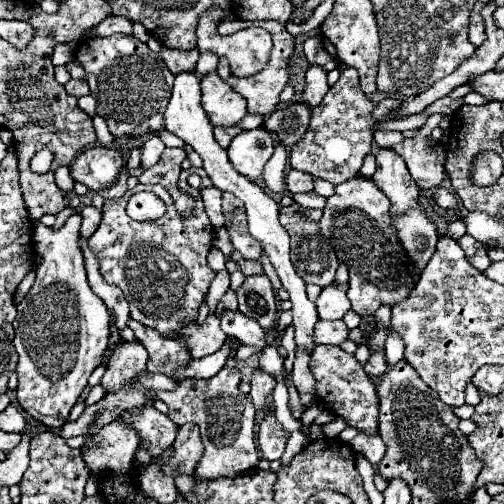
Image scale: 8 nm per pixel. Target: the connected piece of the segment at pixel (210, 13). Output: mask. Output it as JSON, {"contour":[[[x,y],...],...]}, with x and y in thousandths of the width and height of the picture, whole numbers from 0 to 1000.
{"contour":[[[415,16],[411,24],[403,24],[403,32],[395,36],[391,48],[391,95],[399,107],[407,103],[423,103],[435,115],[446,111],[454,119],[458,131],[470,131],[470,151],[502,151],[510,143],[518,143],[538,111],[538,67],[522,56],[502,56],[502,60],[478,60],[474,67],[458,67],[458,71],[438,71],[431,63],[431,36],[442,28],[442,20],[435,16]]]}

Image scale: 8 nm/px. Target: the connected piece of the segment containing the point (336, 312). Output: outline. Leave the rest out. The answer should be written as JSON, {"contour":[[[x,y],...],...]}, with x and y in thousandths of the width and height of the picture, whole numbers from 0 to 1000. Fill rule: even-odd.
{"contour":[[[657,563],[637,575],[637,587],[625,599],[637,635],[677,635],[685,627],[685,619],[696,611],[696,599],[688,595],[685,579],[688,563],[685,567]]]}

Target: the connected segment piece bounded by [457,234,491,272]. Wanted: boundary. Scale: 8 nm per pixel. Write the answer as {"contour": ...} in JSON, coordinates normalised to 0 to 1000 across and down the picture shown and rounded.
{"contour":[[[931,464],[915,468],[907,480],[911,480],[911,488],[923,496],[927,516],[931,516],[946,536],[962,540],[962,536],[970,532],[974,512],[966,508],[966,492],[958,492],[958,484],[950,484],[946,476],[938,476]]]}

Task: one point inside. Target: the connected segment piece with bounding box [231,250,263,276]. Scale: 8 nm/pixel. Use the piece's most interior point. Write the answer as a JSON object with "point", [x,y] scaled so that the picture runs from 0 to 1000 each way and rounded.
{"point":[492,532]}

